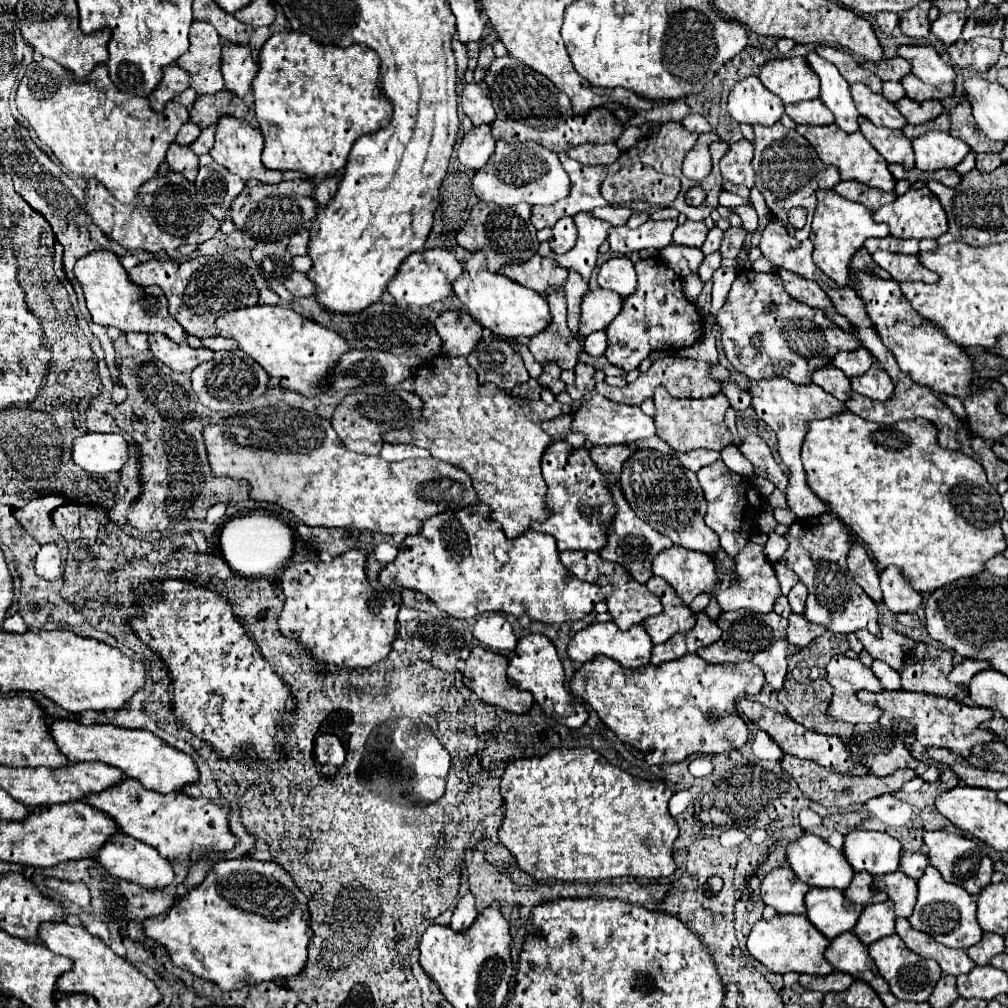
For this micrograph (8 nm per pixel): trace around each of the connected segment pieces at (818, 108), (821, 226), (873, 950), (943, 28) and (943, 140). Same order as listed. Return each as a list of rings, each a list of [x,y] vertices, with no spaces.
[[[819,99],[785,105],[785,113],[795,123],[809,123],[809,125],[831,125],[833,123],[833,113],[829,113],[829,109],[825,109],[823,101]]]
[[[833,189],[817,191],[817,209],[815,209],[813,227],[811,227],[811,241],[815,245],[813,263],[837,285],[845,287],[849,283],[851,257],[857,253],[857,249],[863,247],[865,239],[887,237],[887,235],[889,235],[889,227],[885,223],[875,223],[871,217],[871,211],[865,209],[863,205],[841,197]]]
[[[897,933],[881,939],[881,941],[875,941],[869,945],[869,955],[873,957],[873,961],[877,963],[877,969],[879,973],[885,977],[885,981],[889,983],[891,987],[891,993],[897,997],[897,999],[903,999],[903,1001],[927,1001],[929,995],[933,993],[937,981],[941,979],[943,971],[941,967],[937,965],[937,961],[933,959],[923,959],[921,955],[909,951],[909,947],[901,941],[901,937],[897,937]]]
[[[945,13],[931,25],[931,33],[937,35],[945,45],[953,45],[959,41],[963,25],[967,21],[967,13]]]
[[[929,131],[913,139],[913,149],[915,167],[921,171],[955,169],[971,153],[969,145],[965,145],[961,139],[941,131]]]

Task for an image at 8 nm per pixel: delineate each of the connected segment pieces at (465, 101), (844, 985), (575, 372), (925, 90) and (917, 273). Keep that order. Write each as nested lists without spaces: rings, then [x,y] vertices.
[[[467,83],[461,95],[461,109],[473,121],[473,125],[491,125],[495,117],[495,109],[491,105],[491,97],[485,85],[481,83]]]
[[[833,971],[825,977],[817,977],[817,975],[801,975],[799,983],[805,989],[811,991],[821,991],[821,993],[829,993],[829,991],[845,991],[849,989],[849,985],[855,979],[849,973],[841,973],[841,971]]]
[[[577,363],[575,369],[563,371],[561,379],[567,383],[567,393],[575,401],[582,400],[595,387],[595,367],[591,363]]]
[[[913,73],[905,75],[901,85],[907,91],[907,97],[913,101],[927,101],[927,99],[947,99],[955,95],[955,85],[943,85],[943,87],[933,87],[933,85],[925,85],[919,77],[913,77]]]
[[[875,251],[873,259],[879,267],[883,267],[895,281],[925,281],[937,283],[937,273],[925,269],[919,261],[919,255],[901,255],[901,253],[885,253]]]

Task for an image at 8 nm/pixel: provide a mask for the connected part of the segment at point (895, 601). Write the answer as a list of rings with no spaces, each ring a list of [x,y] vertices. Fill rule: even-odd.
[[[887,567],[881,571],[881,589],[883,589],[883,603],[895,613],[917,611],[923,603],[921,593],[917,593],[905,575],[897,567]]]

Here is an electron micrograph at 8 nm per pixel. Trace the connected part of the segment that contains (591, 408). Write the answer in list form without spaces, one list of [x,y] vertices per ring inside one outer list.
[[[593,393],[579,411],[573,413],[573,431],[579,431],[587,437],[587,441],[591,441],[593,445],[619,445],[625,441],[635,441],[635,439],[647,439],[657,435],[657,427],[653,417],[647,417],[645,413],[641,413],[639,407],[631,407],[631,405],[621,405],[621,403],[613,403],[609,399],[605,399],[599,393]]]

